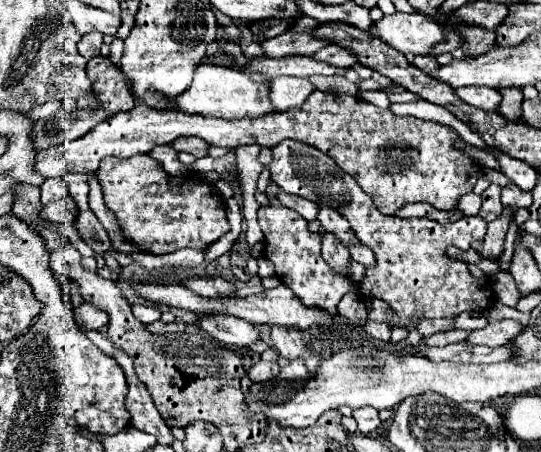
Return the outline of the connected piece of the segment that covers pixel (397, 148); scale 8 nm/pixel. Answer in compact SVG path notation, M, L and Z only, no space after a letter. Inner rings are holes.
M314 91L302 107L260 119L222 119L188 115L182 111L156 111L146 107L146 103L136 103L130 111L116 113L98 123L82 139L40 151L36 155L36 171L46 177L62 177L66 171L96 173L100 161L108 155L132 157L136 153L150 153L156 145L170 145L176 137L188 135L200 137L210 145L232 149L248 143L272 147L284 139L314 145L332 157L342 171L352 175L362 191L372 197L378 211L386 215L416 201L430 203L440 211L450 211L462 195L474 189L480 175L480 165L454 147L460 139L454 129L416 117L398 117L390 109L380 109L352 95L332 95L322 91Z

